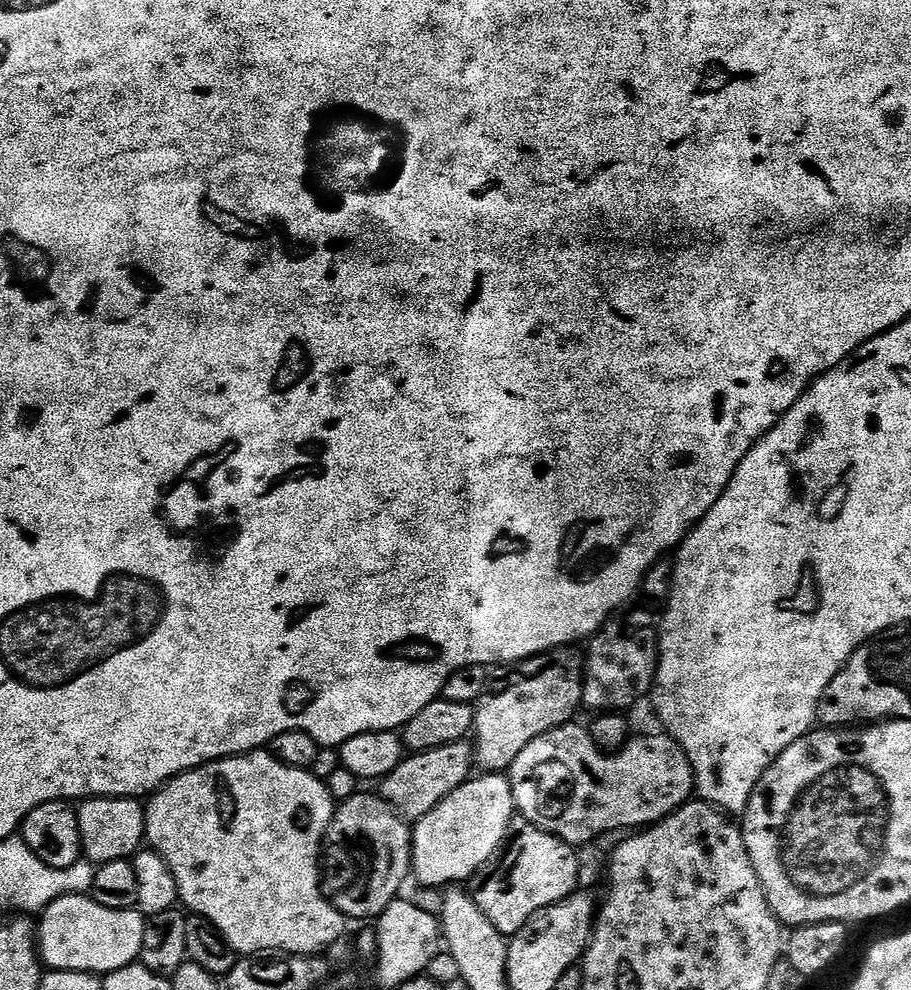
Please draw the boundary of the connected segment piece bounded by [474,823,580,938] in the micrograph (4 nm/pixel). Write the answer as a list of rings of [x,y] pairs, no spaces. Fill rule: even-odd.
[[[530,823],[507,845],[500,869],[474,892],[482,914],[505,938],[511,938],[535,914],[551,904],[557,904],[577,891],[580,879],[576,861],[577,849],[556,836],[549,835]],[[512,844],[512,845],[511,845]]]

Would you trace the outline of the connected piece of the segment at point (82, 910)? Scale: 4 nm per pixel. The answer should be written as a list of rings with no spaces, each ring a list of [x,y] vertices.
[[[73,894],[52,900],[38,919],[36,943],[45,969],[107,974],[139,961],[146,920],[135,907],[107,908],[94,902],[91,895]]]

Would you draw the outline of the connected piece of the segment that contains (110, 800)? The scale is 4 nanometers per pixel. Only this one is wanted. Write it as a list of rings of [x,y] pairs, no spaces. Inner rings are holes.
[[[93,796],[85,799],[76,808],[83,855],[96,866],[135,856],[146,840],[144,810],[145,805],[139,799],[127,796]]]

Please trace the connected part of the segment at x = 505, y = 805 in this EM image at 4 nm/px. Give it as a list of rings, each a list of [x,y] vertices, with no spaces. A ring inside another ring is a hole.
[[[504,774],[478,776],[458,786],[411,829],[410,872],[424,888],[443,889],[455,885],[455,880],[470,879],[509,839],[508,827],[514,817],[512,781]]]

